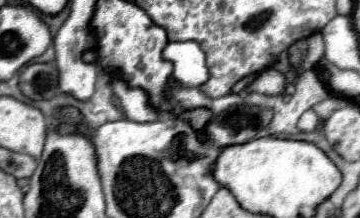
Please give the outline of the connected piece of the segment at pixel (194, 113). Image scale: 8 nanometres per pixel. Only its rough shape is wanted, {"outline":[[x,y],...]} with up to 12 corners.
{"outline":[[187,110],[181,118],[201,130],[211,118],[209,110]]}

